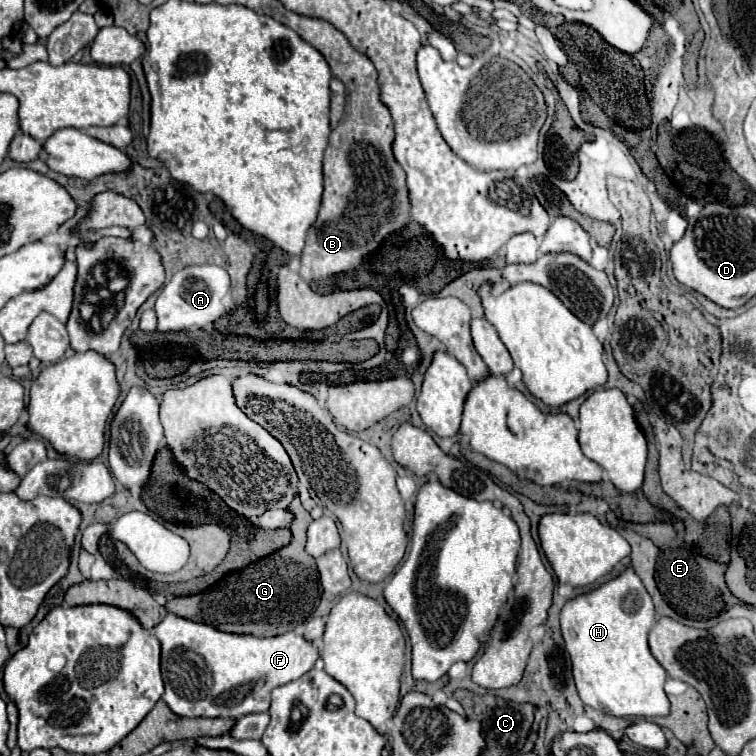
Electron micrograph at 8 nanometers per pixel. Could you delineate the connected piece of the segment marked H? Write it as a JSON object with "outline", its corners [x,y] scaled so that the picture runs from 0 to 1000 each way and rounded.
{"outline":[[[832,751],[790,780],[753,794],[742,807],[742,836],[755,865],[758,897],[769,926],[813,950],[866,950],[885,944],[885,923],[877,913],[880,884],[861,865],[856,839],[866,823],[858,783]]]}

